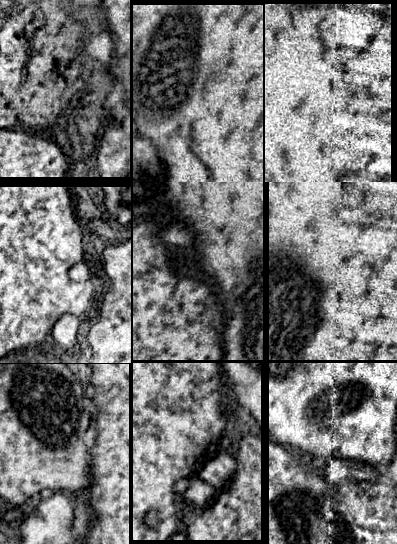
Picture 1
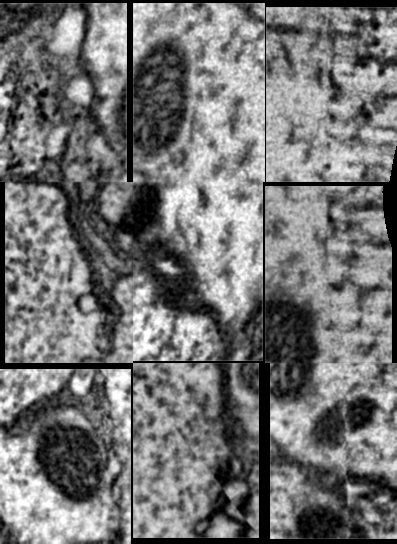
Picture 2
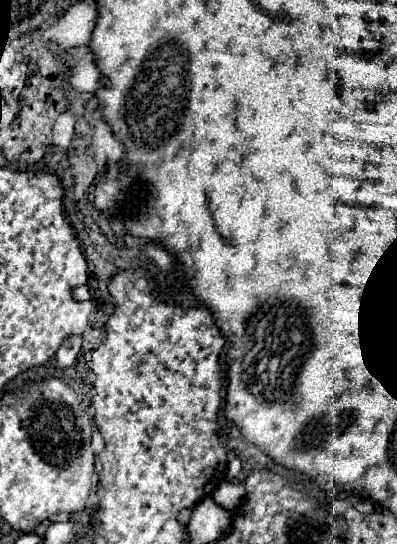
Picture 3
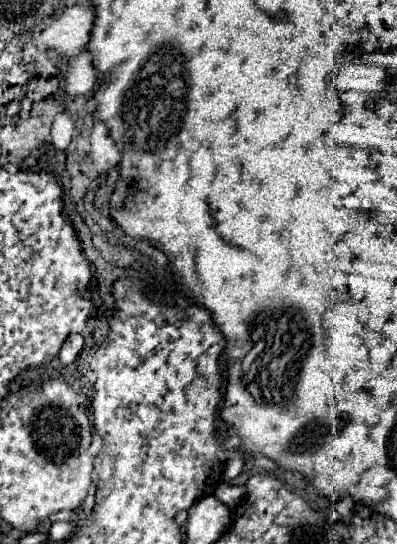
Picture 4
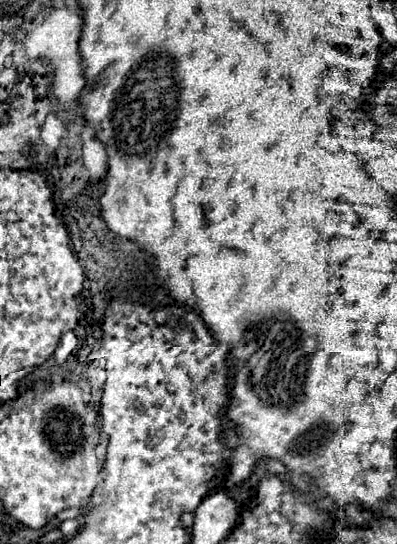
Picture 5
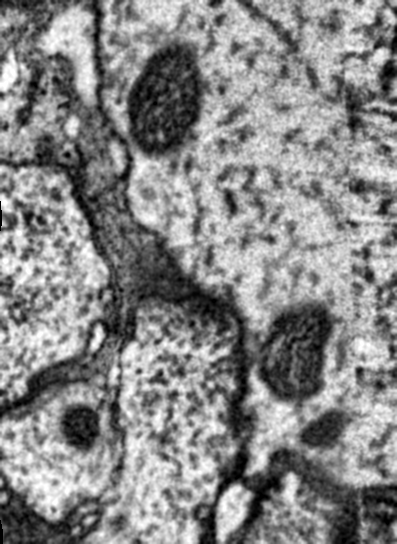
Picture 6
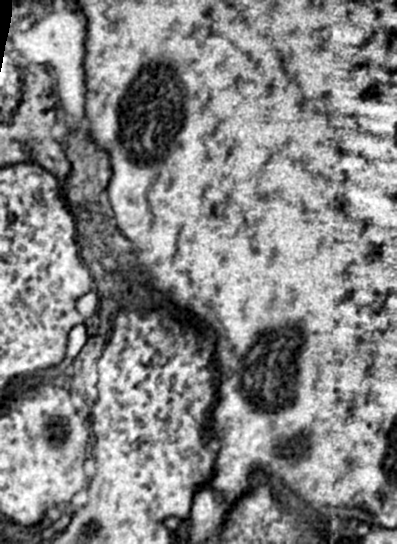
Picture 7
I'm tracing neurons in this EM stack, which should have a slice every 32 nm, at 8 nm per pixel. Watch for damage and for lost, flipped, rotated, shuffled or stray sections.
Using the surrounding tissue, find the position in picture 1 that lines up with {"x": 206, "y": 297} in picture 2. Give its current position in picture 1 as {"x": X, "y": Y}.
{"x": 205, "y": 268}

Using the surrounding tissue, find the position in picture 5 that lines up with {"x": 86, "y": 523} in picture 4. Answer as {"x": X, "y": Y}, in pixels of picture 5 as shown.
{"x": 94, "y": 522}

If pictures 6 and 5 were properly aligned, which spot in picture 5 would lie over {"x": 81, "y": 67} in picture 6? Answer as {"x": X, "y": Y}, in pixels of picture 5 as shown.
{"x": 62, "y": 73}

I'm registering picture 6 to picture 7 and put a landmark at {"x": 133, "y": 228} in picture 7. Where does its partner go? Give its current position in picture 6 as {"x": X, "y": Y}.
{"x": 150, "y": 221}

